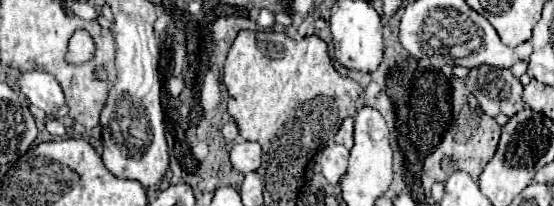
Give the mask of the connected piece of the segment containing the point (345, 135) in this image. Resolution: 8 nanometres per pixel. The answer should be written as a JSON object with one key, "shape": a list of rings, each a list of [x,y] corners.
{"shape":[[[352,117],[344,119],[342,127],[338,129],[338,133],[336,133],[336,137],[334,137],[334,141],[340,143],[340,145],[344,145],[346,149],[350,149],[350,147],[354,145],[354,139],[352,139],[352,125],[354,125],[354,119],[352,119]]]}

